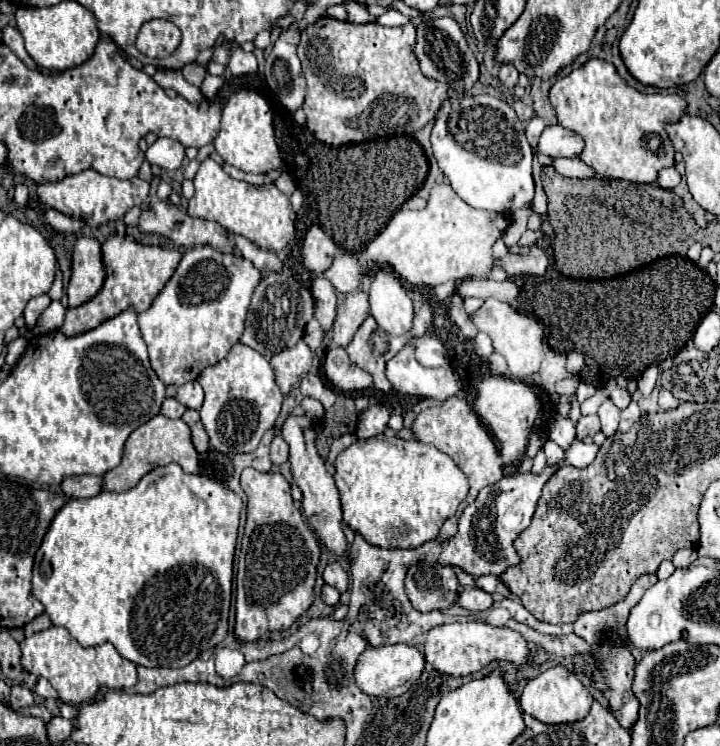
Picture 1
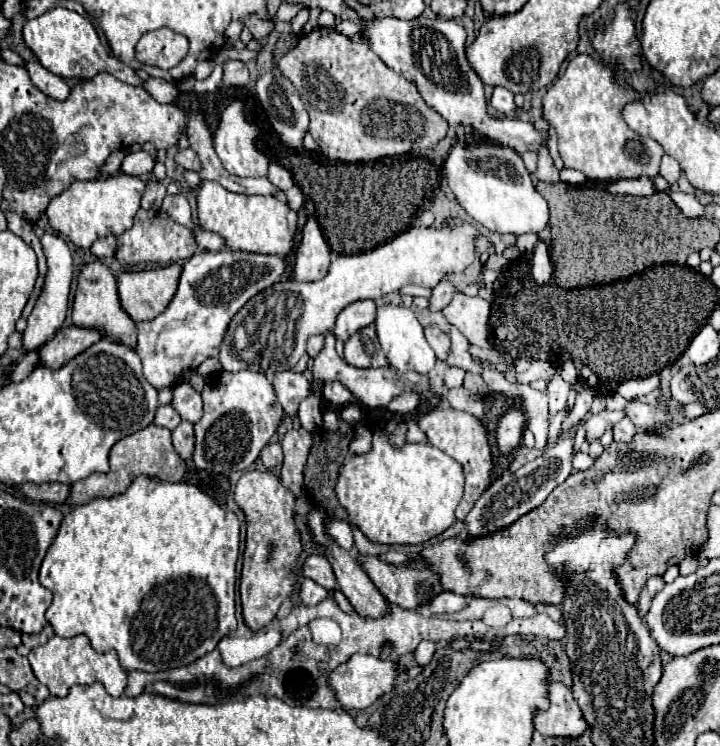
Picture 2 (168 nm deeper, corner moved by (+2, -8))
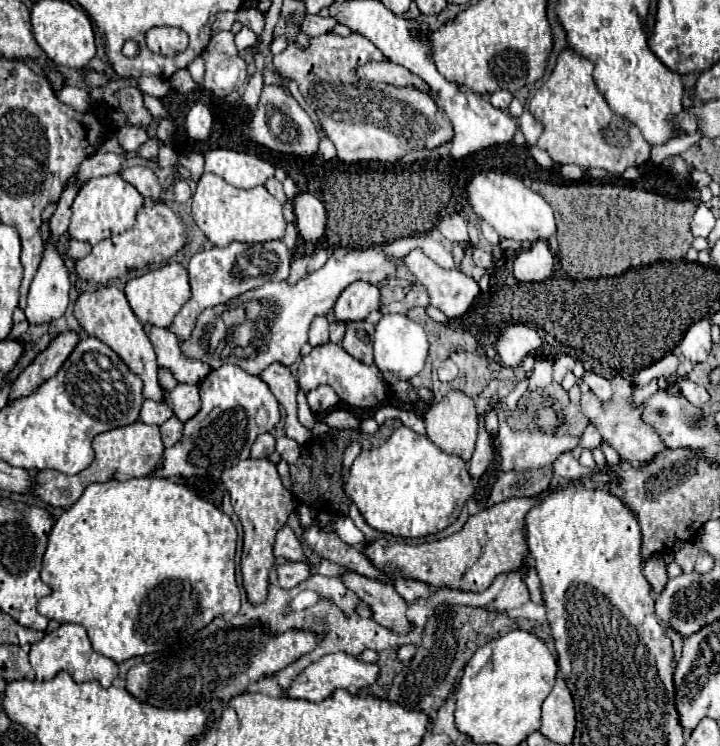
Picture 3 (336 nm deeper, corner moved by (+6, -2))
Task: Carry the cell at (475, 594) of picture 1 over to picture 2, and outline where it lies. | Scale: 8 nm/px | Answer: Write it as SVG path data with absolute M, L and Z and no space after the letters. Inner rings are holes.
M442 591L436 599L432 599L432 603L428 605L430 611L434 615L442 615L442 613L458 613L466 607L466 597L452 593L452 591Z

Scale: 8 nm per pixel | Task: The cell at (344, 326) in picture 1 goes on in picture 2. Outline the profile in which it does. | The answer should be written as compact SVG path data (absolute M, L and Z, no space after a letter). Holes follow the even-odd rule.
M366 299L366 301L356 301L350 303L336 319L336 327L334 327L334 335L336 339L346 341L348 337L352 337L356 331L360 331L362 327L374 323L376 319L376 305L374 301Z

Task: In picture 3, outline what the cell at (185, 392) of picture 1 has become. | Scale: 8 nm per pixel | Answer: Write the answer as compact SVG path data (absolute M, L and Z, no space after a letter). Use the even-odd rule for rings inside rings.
M178 383L170 393L168 399L172 403L172 411L174 415L184 423L190 417L194 417L200 411L200 395L198 395L198 387L196 385L184 385Z

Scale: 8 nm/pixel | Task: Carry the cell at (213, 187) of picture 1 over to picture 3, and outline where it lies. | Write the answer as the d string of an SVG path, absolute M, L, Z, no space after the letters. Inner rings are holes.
M204 173L202 179L198 181L196 193L192 197L192 215L202 233L216 247L226 247L234 241L264 243L272 239L282 239L286 231L282 205L276 197L272 197L266 191L266 187L256 187L248 191L238 189L212 173Z

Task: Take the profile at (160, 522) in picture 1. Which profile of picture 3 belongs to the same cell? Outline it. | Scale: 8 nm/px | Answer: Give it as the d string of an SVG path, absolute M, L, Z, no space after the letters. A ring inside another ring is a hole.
M138 477L138 479L128 479L128 481L122 481L122 483L120 481L108 481L108 483L88 485L86 491L82 493L82 497L56 519L56 523L54 523L54 527L50 531L48 547L46 547L46 553L44 553L44 563L42 563L42 573L40 575L42 575L42 581L52 589L52 593L38 601L38 611L48 619L56 619L60 623L78 623L78 625L86 627L88 637L92 641L92 647L98 653L114 659L116 663L126 661L130 657L160 651L164 647L172 645L174 641L178 641L180 637L190 637L198 629L206 627L214 617L224 615L226 611L236 613L240 609L240 589L236 585L234 561L236 537L238 537L236 527L232 525L232 521L230 521L230 517L226 513L222 513L210 501L200 499L186 485L174 483L170 479Z

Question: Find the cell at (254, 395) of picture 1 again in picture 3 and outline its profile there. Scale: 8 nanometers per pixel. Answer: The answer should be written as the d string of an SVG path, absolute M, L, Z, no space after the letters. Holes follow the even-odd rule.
M222 365L220 369L212 371L202 383L200 383L200 397L202 397L202 409L184 423L184 435L182 439L164 449L162 453L162 463L156 467L154 475L156 477L204 477L204 475L220 475L224 469L236 465L238 461L248 459L250 447L254 439L260 433L272 431L278 421L280 421L280 411L278 411L278 401L268 389L268 385L258 377L244 373L244 369L236 365Z

